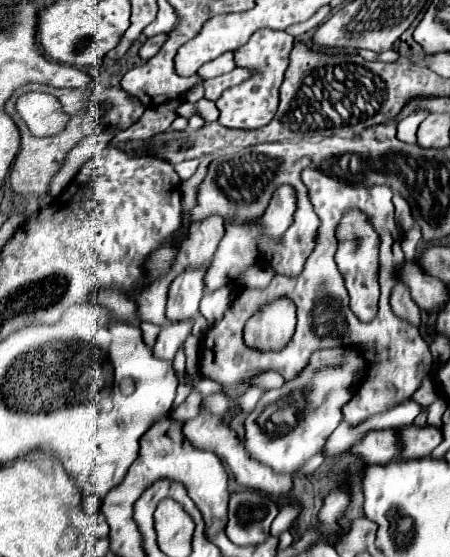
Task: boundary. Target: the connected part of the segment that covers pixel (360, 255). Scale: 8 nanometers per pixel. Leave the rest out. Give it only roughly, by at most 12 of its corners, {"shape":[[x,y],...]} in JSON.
{"shape":[[366,214],[338,224],[338,270],[360,322],[378,312],[378,234]]}

